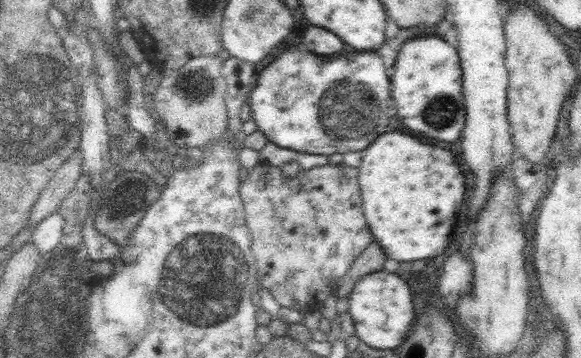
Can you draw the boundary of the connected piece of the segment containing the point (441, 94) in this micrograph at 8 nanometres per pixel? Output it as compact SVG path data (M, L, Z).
M422 35L416 39L408 39L402 45L394 65L391 95L397 105L399 119L412 131L440 141L460 139L466 119L462 69L458 50L443 38Z

